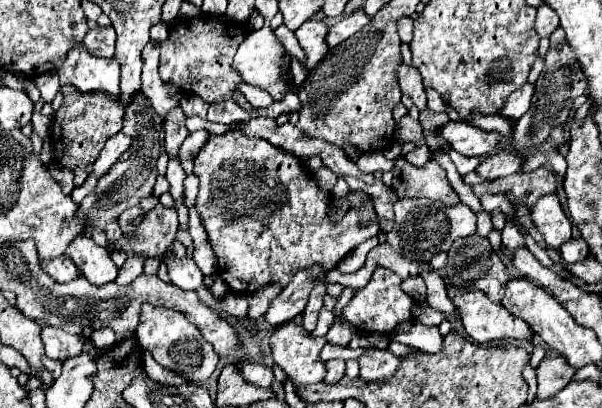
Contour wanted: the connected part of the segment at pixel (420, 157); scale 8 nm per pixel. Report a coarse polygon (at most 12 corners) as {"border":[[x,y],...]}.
{"border":[[428,146],[414,148],[406,160],[414,166],[424,166],[430,160]]}

